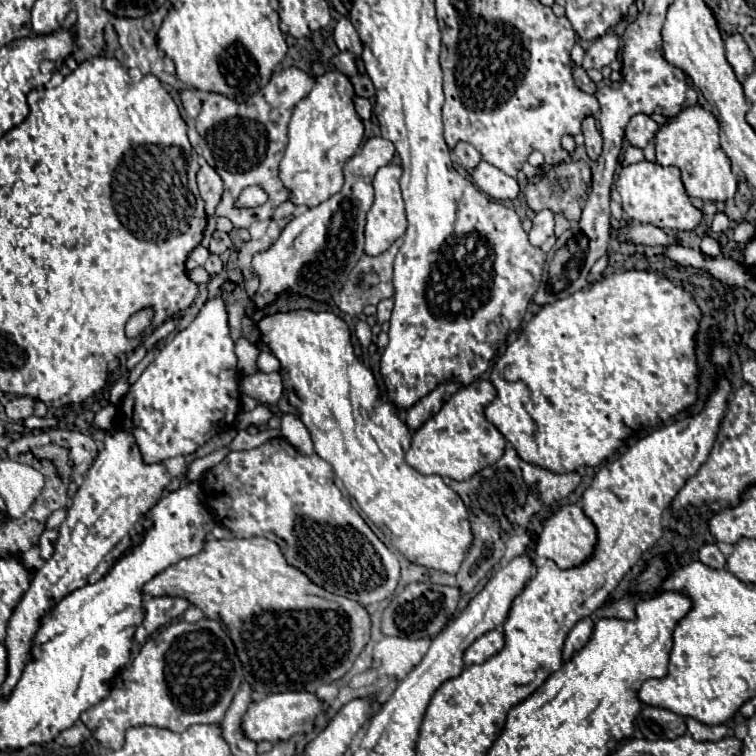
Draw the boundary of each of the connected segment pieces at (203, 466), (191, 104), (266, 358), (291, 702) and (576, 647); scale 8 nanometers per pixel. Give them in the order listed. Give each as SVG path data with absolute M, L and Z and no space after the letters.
M224 447L224 449L218 449L218 451L214 451L214 453L202 457L202 459L196 459L196 461L190 465L190 469L188 469L186 481L188 481L188 483L196 483L196 481L200 481L202 475L204 475L204 471L210 469L210 467L214 467L214 465L218 465L218 463L226 457L228 451L230 451L230 449Z
M184 89L184 91L180 91L180 99L182 99L182 107L184 107L186 115L190 119L196 119L200 113L200 107L202 107L202 101L196 97L196 93L192 89Z
M262 351L258 357L258 369L266 373L266 371L272 371L272 367L280 367L280 361L270 351Z
M288 691L268 695L262 701L252 701L250 709L246 709L246 717L242 717L242 733L250 737L250 741L288 741L298 733L310 733L314 729L314 719L322 713L322 703L312 693L306 691Z
M588 617L588 619L578 621L578 623L574 625L574 629L568 633L566 643L564 643L564 651L562 651L562 657L564 657L566 661L588 643L588 639L590 639L590 635L592 635L592 625L594 625L594 621L590 621L590 617Z

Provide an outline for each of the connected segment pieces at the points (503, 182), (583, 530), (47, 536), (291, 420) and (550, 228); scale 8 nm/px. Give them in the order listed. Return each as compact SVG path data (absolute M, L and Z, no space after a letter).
M480 161L470 175L472 175L472 181L478 185L478 189L490 195L492 199L498 199L498 201L514 199L520 193L518 181L514 177L508 177L506 173L502 173L500 169L496 169L486 161Z
M562 505L548 513L542 521L542 531L534 537L534 551L538 557L552 559L560 569L570 569L584 563L596 545L596 527L576 505Z
M44 531L44 533L42 533L40 543L38 543L38 547L40 547L40 557L42 557L42 559L50 559L50 557L52 557L56 539L58 539L58 531Z
M284 413L284 415L282 415L280 433L282 433L282 437L286 437L302 455L312 455L312 453L314 453L314 445L312 445L310 433L308 433L308 429L304 427L304 423L302 423L302 419L300 419L298 415Z
M552 211L536 213L536 217L532 219L532 231L528 235L530 243L540 247L550 235L554 235L554 213Z

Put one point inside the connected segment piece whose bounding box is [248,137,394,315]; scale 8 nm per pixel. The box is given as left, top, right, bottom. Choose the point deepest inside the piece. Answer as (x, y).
(316, 251)

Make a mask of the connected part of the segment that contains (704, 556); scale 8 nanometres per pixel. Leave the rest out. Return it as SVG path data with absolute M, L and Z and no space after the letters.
M706 543L706 545L700 547L700 561L706 563L708 567L712 567L712 569L724 569L726 567L726 557L712 543Z

